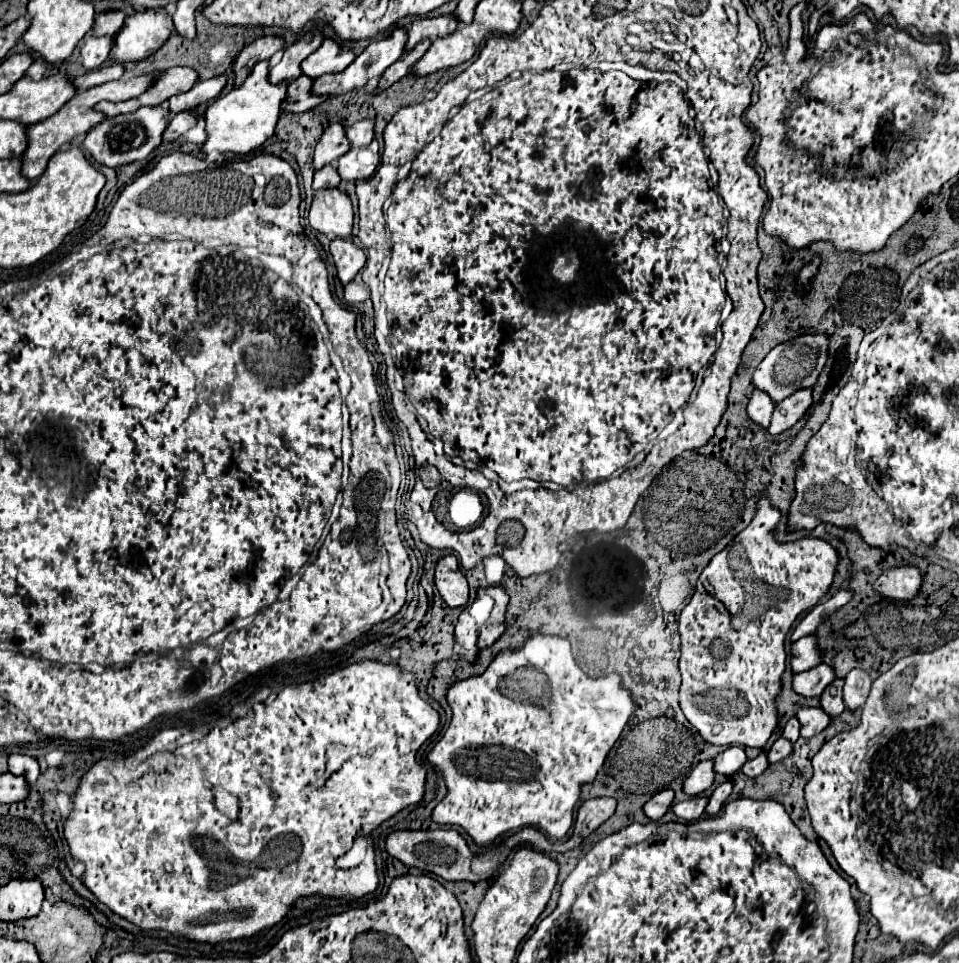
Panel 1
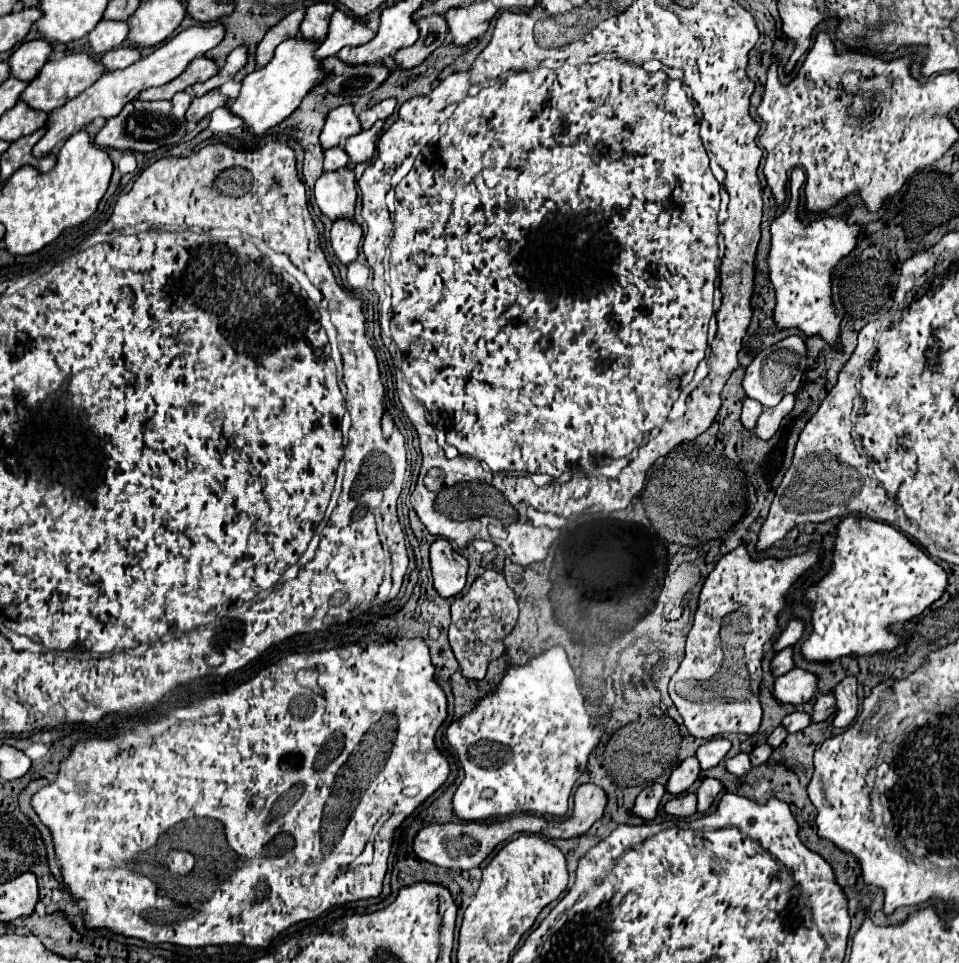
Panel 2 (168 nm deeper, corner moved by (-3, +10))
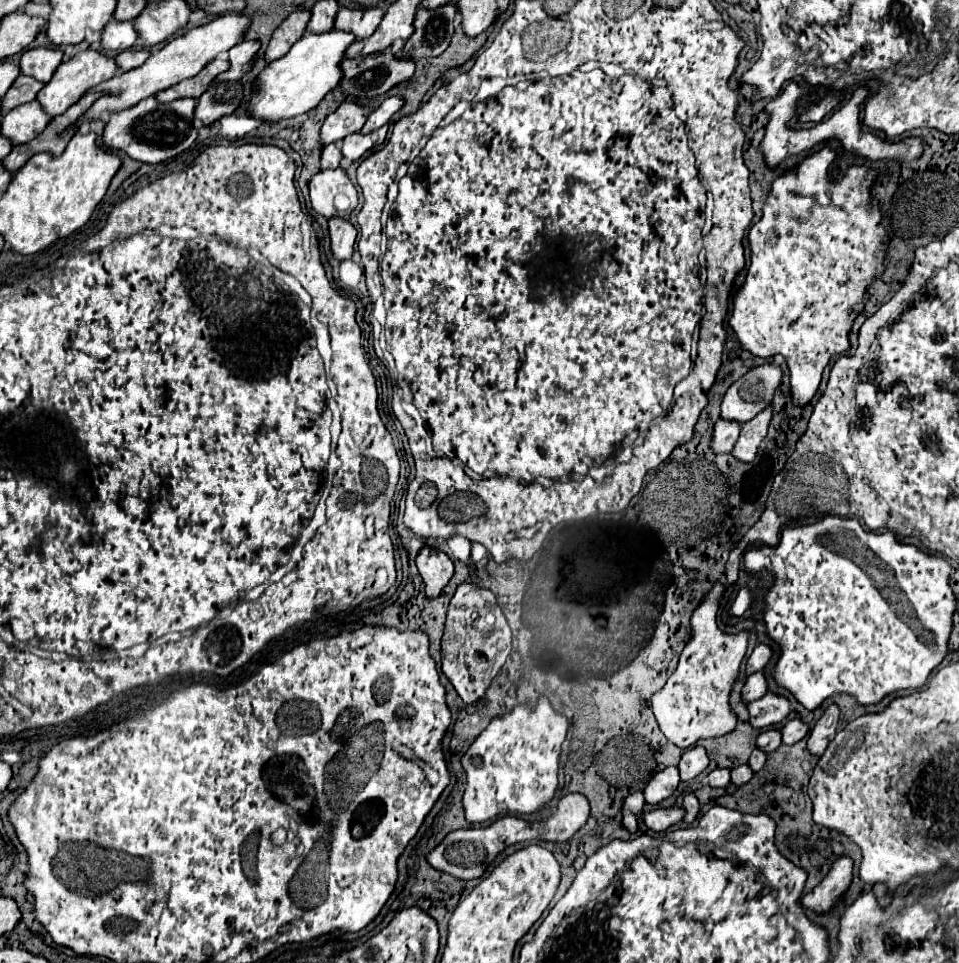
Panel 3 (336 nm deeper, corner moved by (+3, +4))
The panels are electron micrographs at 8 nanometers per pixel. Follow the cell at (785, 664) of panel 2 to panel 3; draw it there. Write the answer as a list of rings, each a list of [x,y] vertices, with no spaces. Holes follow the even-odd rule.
[[[755,672],[747,678],[743,690],[741,690],[741,700],[745,700],[747,704],[765,696],[767,692],[767,678],[763,676],[763,672]]]

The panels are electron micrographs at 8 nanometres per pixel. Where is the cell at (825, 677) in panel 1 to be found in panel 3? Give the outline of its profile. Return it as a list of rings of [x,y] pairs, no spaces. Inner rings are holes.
[[[765,694],[763,698],[747,704],[747,710],[749,710],[751,726],[761,730],[761,728],[767,728],[767,726],[773,726],[785,720],[787,714],[791,712],[791,704],[783,696]]]

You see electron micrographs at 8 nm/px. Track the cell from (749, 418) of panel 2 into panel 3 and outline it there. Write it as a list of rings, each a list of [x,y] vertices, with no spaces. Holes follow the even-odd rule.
[[[719,420],[713,428],[713,436],[711,436],[711,450],[715,454],[725,454],[731,452],[737,438],[739,438],[739,424],[737,422],[729,422],[729,420]]]

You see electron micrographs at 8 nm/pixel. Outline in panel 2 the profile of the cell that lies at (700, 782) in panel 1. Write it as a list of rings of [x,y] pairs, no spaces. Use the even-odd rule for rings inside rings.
[[[685,758],[681,762],[679,768],[675,768],[675,772],[671,774],[669,778],[669,784],[667,784],[667,790],[673,792],[673,794],[681,794],[685,792],[701,774],[701,768],[699,768],[699,760],[693,758]]]

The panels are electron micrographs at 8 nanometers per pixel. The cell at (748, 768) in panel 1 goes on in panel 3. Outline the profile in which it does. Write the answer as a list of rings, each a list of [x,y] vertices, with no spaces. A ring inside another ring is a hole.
[[[717,768],[709,774],[709,786],[711,788],[725,788],[729,784],[729,770],[727,768]]]

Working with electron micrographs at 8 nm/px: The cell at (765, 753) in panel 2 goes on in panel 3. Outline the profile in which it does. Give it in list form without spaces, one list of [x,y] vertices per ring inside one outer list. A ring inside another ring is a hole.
[[[743,764],[743,766],[735,766],[735,768],[731,770],[731,782],[733,782],[735,786],[743,786],[743,784],[747,784],[747,782],[751,780],[751,776],[753,776],[753,772],[751,772],[751,768],[749,768],[747,764]]]

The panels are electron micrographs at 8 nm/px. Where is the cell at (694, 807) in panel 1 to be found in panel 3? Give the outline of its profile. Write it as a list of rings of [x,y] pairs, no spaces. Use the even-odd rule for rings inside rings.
[[[657,808],[643,814],[643,824],[653,832],[665,832],[669,826],[683,820],[683,808]]]

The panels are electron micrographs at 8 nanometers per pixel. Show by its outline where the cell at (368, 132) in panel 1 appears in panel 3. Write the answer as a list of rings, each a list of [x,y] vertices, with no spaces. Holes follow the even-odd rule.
[[[389,96],[389,98],[385,98],[385,102],[369,114],[369,118],[367,118],[365,126],[361,128],[361,132],[363,132],[363,134],[369,134],[369,132],[373,132],[375,128],[381,128],[383,124],[387,124],[387,122],[391,120],[391,116],[393,116],[403,104],[405,104],[405,102],[403,102],[401,96]]]

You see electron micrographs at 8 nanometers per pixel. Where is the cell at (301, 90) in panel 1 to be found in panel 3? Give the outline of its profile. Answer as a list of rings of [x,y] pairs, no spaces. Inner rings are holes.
[[[391,48],[369,58],[353,58],[341,64],[341,90],[347,96],[371,98],[389,92],[393,86],[413,76],[413,60],[395,58]]]

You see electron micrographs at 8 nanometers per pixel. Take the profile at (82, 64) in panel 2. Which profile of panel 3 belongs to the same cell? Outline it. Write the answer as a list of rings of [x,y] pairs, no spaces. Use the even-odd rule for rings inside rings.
[[[85,50],[85,52],[79,52],[77,56],[73,56],[71,60],[63,62],[63,66],[59,66],[51,78],[51,82],[47,82],[43,86],[43,90],[37,94],[37,100],[41,102],[43,110],[49,114],[49,116],[59,116],[63,114],[69,106],[73,106],[89,88],[95,88],[97,84],[105,82],[105,80],[111,80],[115,74],[117,74],[119,66],[115,62],[115,58],[109,58],[97,50]]]

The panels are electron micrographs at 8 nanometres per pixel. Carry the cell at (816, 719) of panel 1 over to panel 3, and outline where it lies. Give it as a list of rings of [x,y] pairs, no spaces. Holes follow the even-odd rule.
[[[765,730],[757,736],[755,748],[765,750],[765,752],[773,752],[779,748],[779,744],[781,744],[781,732],[779,730]]]

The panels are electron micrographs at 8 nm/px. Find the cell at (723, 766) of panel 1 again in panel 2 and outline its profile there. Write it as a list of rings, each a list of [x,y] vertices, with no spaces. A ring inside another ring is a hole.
[[[715,738],[715,740],[709,740],[705,742],[699,750],[697,750],[697,758],[701,762],[701,768],[707,770],[707,768],[713,768],[717,766],[719,762],[723,762],[725,754],[731,750],[731,742],[725,740],[725,738]]]

